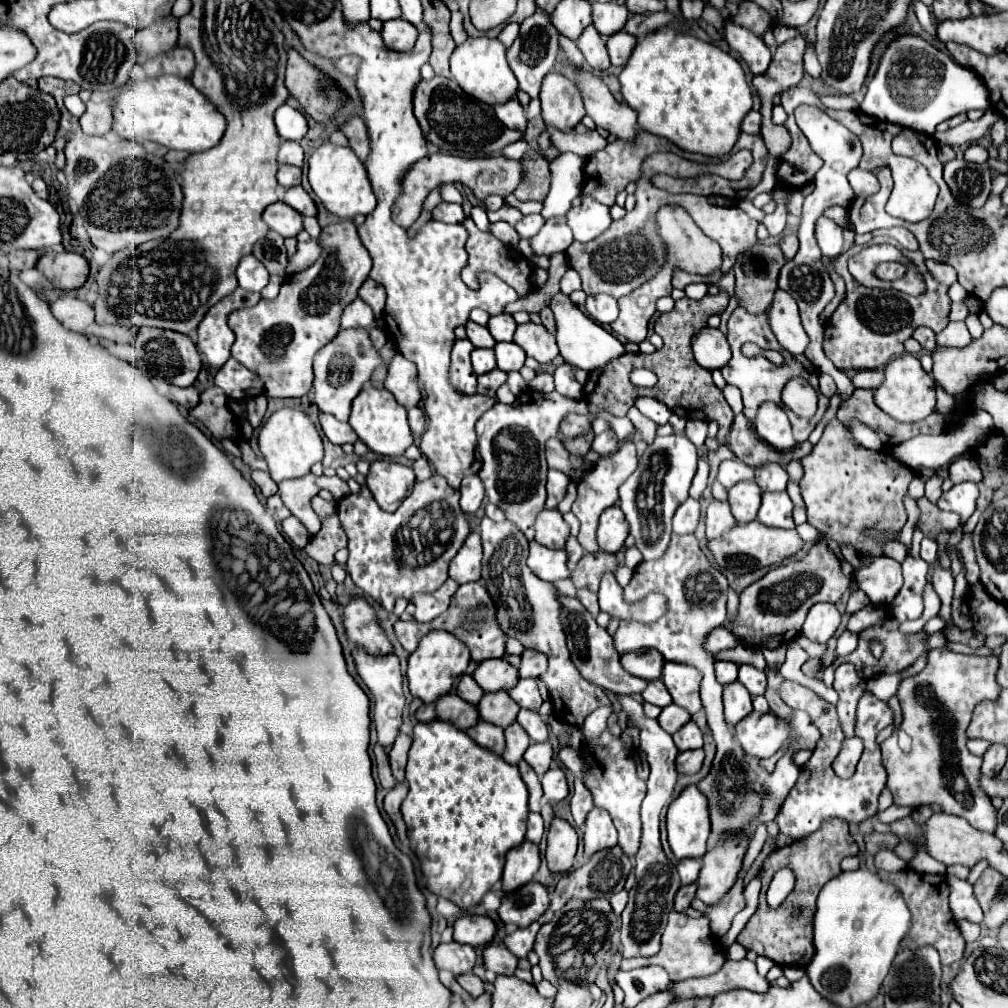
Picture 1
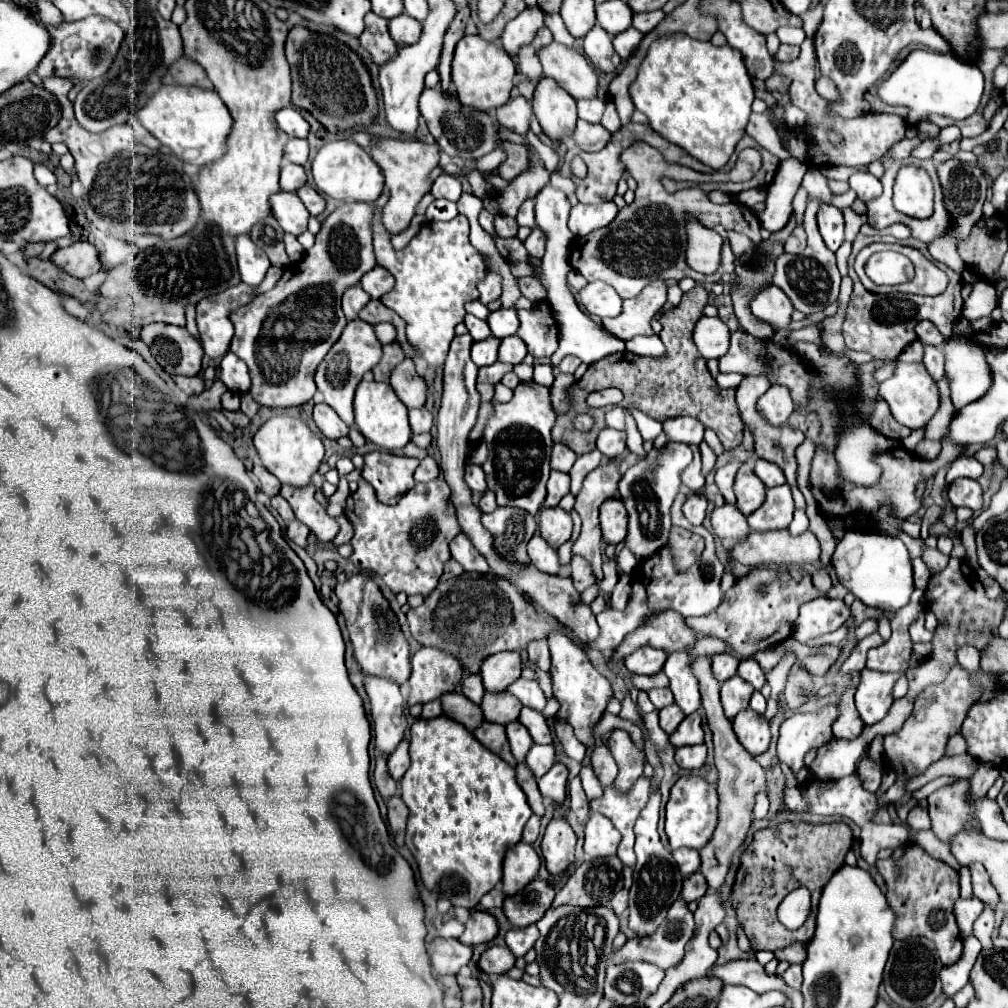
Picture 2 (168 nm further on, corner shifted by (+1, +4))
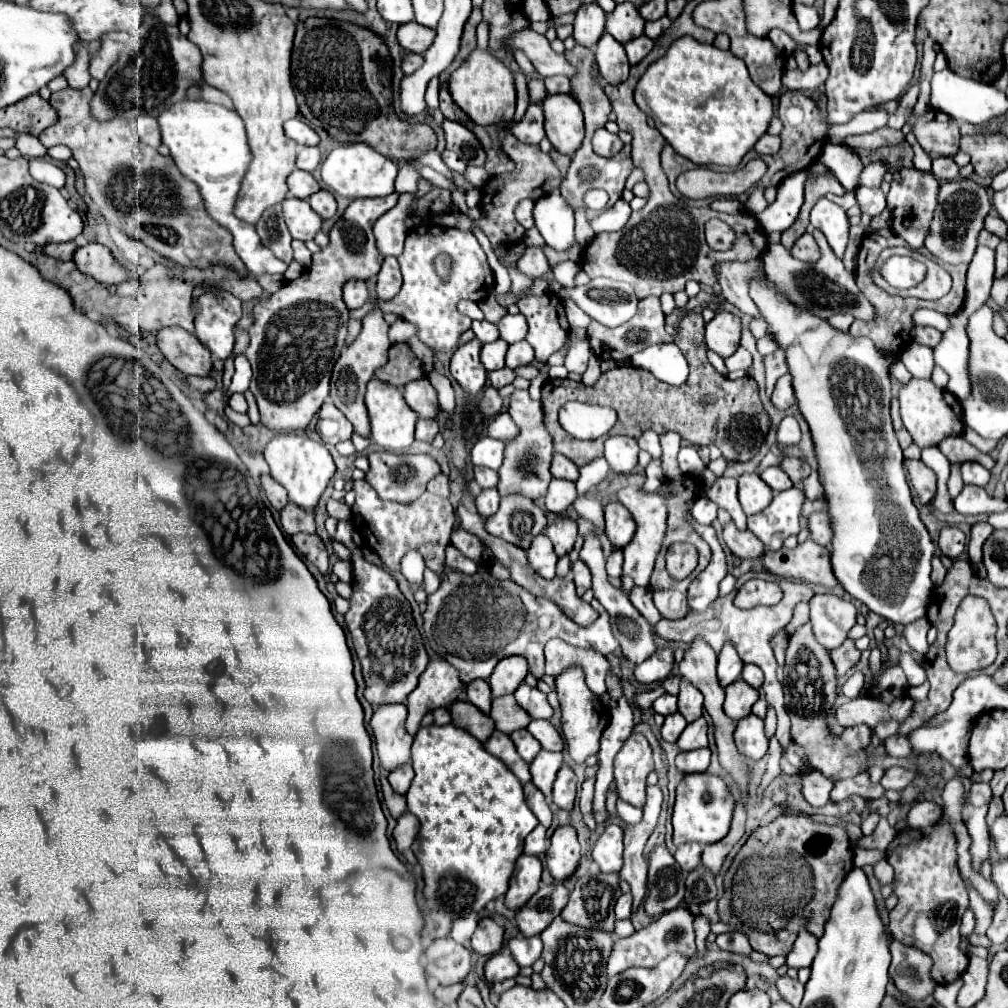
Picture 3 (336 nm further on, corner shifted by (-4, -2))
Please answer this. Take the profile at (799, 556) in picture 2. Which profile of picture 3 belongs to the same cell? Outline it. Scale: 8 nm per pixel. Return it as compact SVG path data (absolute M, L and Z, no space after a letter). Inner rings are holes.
M811 539L799 543L795 549L781 547L779 551L765 551L761 555L761 563L767 571L785 579L799 579L823 587L837 585L829 549Z

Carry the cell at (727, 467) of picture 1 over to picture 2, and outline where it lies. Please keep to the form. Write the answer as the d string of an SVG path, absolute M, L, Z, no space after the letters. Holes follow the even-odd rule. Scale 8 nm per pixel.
M730 461L726 465L722 465L720 469L716 469L716 485L720 489L720 493L724 495L726 503L736 503L736 497L734 497L734 491L732 491L732 485L734 485L734 477L740 469L740 461Z

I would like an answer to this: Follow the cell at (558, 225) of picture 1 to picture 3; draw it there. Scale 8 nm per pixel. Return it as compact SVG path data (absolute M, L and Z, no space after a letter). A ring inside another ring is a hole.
M527 247L525 253L521 255L521 259L517 261L517 267L525 275L529 275L531 279L547 275L549 273L549 263L547 263L547 257L543 253L543 247Z

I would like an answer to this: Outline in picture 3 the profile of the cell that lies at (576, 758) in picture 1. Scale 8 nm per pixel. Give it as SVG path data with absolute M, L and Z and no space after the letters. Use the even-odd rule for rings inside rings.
M623 803L623 809L617 809L617 813L619 813L619 819L625 821L625 823L637 823L637 821L641 821L641 809L631 807L629 803Z

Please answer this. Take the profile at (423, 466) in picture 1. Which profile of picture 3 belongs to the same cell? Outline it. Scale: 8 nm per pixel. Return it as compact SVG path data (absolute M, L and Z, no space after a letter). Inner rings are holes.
M439 473L435 475L429 485L427 485L427 491L429 493L435 493L435 495L441 495L441 497L449 497L449 479L445 473Z

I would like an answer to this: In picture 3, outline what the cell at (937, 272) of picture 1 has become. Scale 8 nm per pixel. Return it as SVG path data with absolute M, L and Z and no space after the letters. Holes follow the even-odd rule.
M959 179L959 181L947 181L941 185L939 191L939 205L931 223L931 231L925 239L925 247L931 255L941 259L943 263L971 263L975 249L977 249L977 237L983 229L983 219L991 211L991 201L987 197L987 189L971 179Z

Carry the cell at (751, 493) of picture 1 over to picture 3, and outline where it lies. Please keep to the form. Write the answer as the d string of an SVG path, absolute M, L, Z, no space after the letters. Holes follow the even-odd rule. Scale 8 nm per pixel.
M745 473L739 477L739 501L745 515L761 513L773 499L773 491L757 473Z

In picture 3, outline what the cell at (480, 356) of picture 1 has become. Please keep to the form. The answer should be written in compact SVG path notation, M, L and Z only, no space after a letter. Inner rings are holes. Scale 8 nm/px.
M497 339L493 343L487 343L483 345L481 349L481 363L487 371L493 371L493 369L501 369L505 367L505 353L507 353L507 343L503 339Z

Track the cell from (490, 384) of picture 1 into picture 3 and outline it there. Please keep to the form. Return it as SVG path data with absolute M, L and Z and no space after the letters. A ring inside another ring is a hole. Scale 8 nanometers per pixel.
M503 367L503 369L497 369L497 371L489 371L489 373L487 373L487 377L489 377L489 383L491 383L491 387L495 387L495 389L501 389L501 387L505 387L505 385L513 383L513 379L515 379L515 373L513 373L513 369L509 369L509 367Z

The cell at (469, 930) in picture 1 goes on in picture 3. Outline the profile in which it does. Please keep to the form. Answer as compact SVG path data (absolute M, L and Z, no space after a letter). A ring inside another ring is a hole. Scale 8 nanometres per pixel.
M483 917L479 921L477 931L471 937L471 947L473 951L481 953L481 955L493 955L501 949L503 945L503 927L497 925L491 917Z

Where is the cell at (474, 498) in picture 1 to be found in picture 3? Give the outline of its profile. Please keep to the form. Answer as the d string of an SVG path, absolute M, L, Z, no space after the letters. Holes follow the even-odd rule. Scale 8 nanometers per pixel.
M473 467L473 473L475 473L475 481L479 483L481 489L491 489L497 485L497 473L495 471L489 471L487 467Z

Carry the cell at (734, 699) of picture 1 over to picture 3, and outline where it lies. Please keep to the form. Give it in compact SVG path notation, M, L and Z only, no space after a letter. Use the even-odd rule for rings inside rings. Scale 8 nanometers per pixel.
M737 679L729 687L725 687L725 713L733 721L739 721L751 713L753 703L759 699L759 691L747 685L743 679Z

